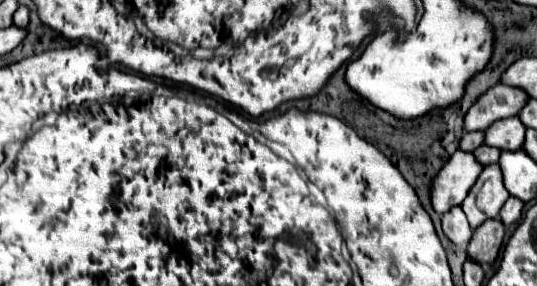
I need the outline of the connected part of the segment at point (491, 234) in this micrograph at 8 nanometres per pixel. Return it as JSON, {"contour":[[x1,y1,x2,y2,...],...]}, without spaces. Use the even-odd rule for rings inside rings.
{"contour":[[491,219,491,221,485,221,483,225,479,225,479,229,473,231,473,237,467,247,469,259,479,265,493,263,499,255,503,235,505,235,505,227,497,219]]}

